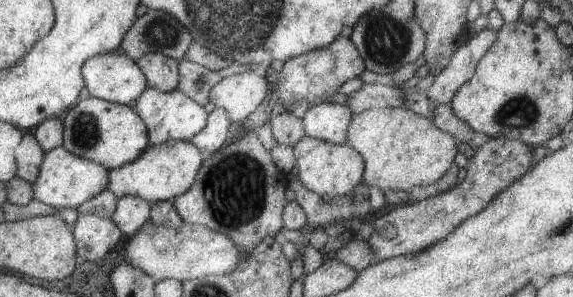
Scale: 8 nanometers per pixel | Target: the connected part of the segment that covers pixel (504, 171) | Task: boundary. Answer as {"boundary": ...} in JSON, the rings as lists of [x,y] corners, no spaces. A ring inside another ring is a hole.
{"boundary":[[[481,138],[479,147],[464,167],[467,174],[461,183],[429,199],[395,206],[373,221],[373,233],[369,235],[367,245],[373,251],[374,261],[418,253],[439,239],[445,239],[453,227],[485,209],[497,193],[525,175],[535,163],[531,151],[517,139]]]}

